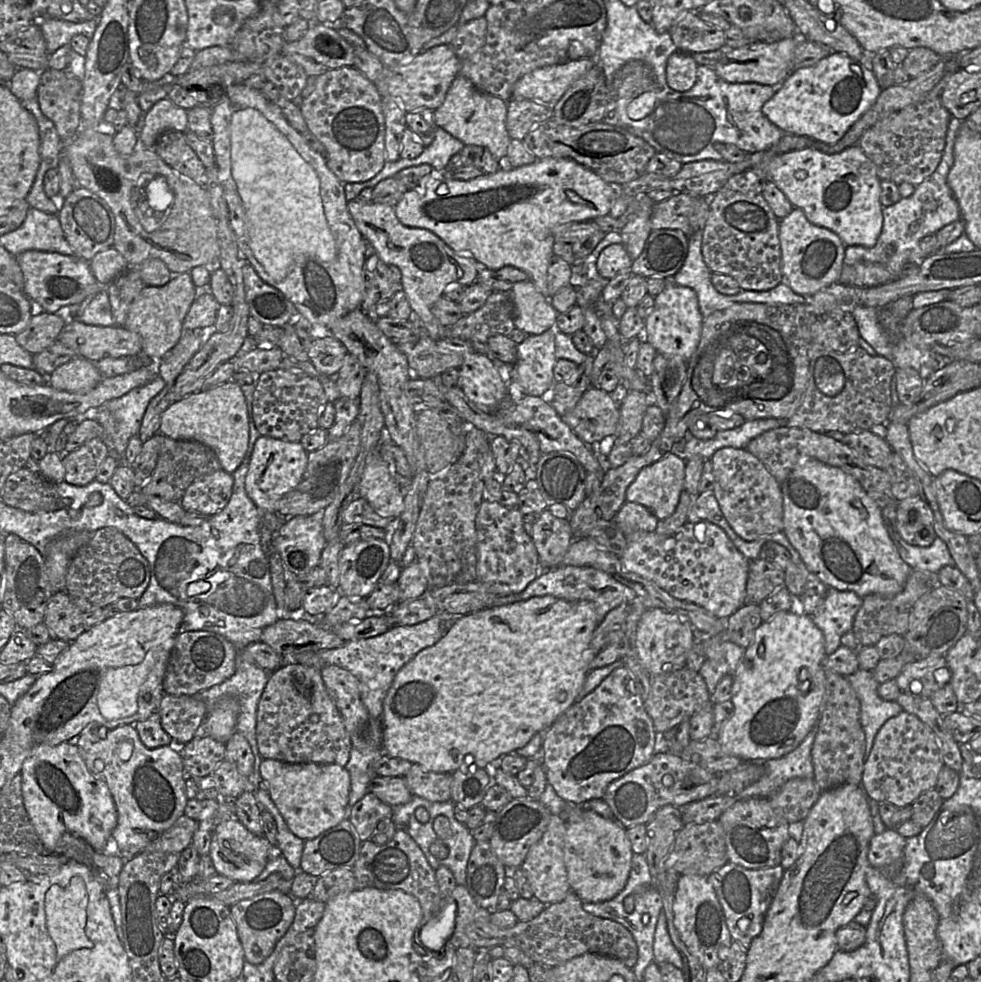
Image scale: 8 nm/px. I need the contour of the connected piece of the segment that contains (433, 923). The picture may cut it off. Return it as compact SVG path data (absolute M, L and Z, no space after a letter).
M451 896L444 897L431 919L418 930L420 945L429 951L442 951L455 926L457 905Z

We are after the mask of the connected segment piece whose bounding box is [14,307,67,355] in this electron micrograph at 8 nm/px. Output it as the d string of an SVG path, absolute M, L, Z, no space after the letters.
M34 307L26 328L14 336L22 348L34 355L52 345L66 323L67 320L62 314Z

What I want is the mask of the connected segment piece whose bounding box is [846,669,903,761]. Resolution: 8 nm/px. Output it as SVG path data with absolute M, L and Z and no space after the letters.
M859 669L846 678L860 701L860 722L866 737L866 761L878 731L886 721L899 715L903 708L896 701L885 701L878 695L880 684L874 679L871 671Z

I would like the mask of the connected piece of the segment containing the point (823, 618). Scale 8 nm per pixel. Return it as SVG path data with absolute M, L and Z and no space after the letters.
M828 589L823 605L811 616L824 635L827 656L841 646L841 637L852 630L862 603L863 598L853 591Z

